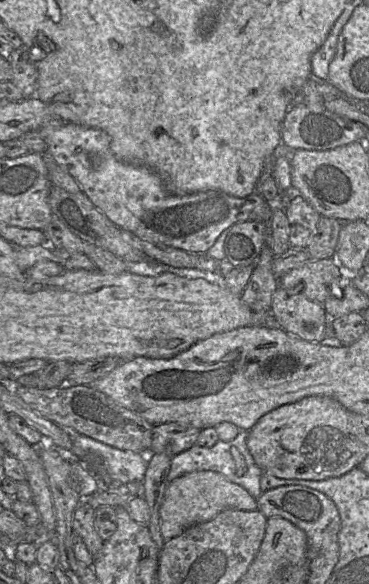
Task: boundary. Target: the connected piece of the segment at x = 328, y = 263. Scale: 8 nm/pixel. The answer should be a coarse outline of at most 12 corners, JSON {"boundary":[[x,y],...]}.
{"boundary":[[333,258],[311,259],[278,286],[324,304],[350,280]]}

